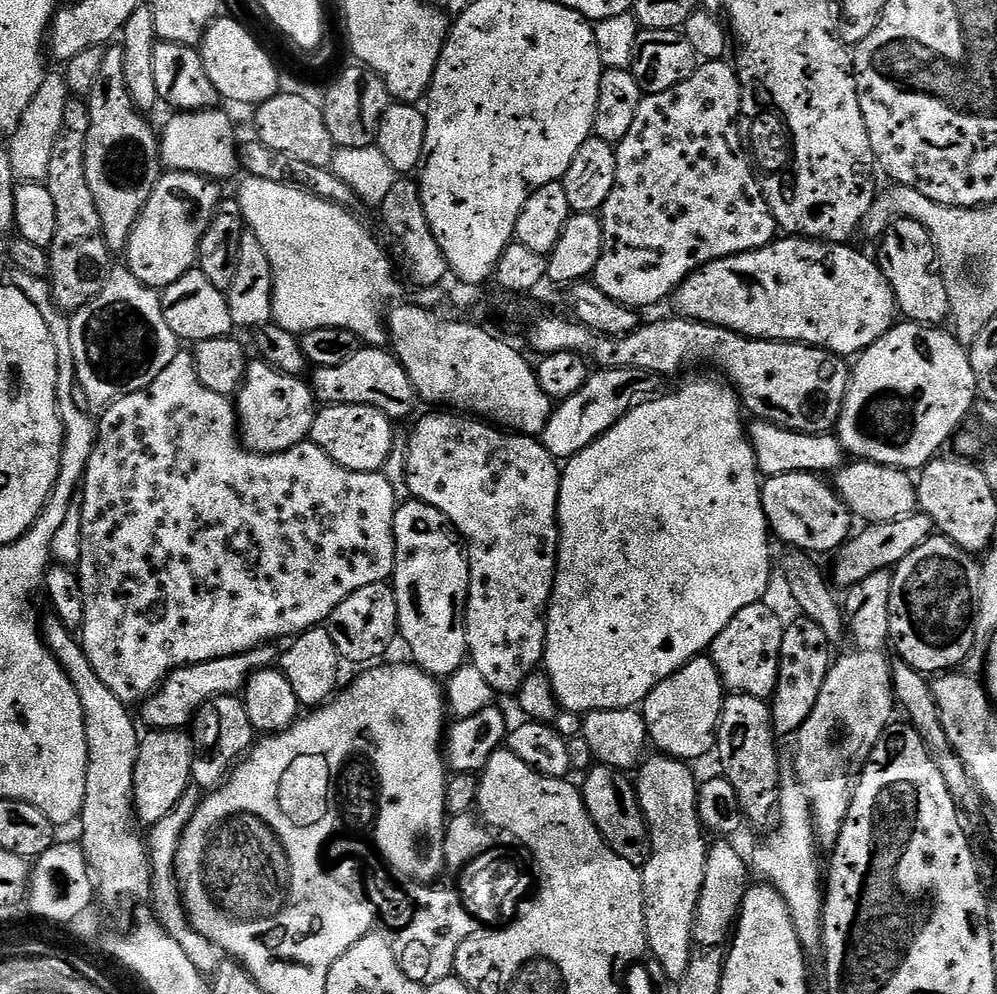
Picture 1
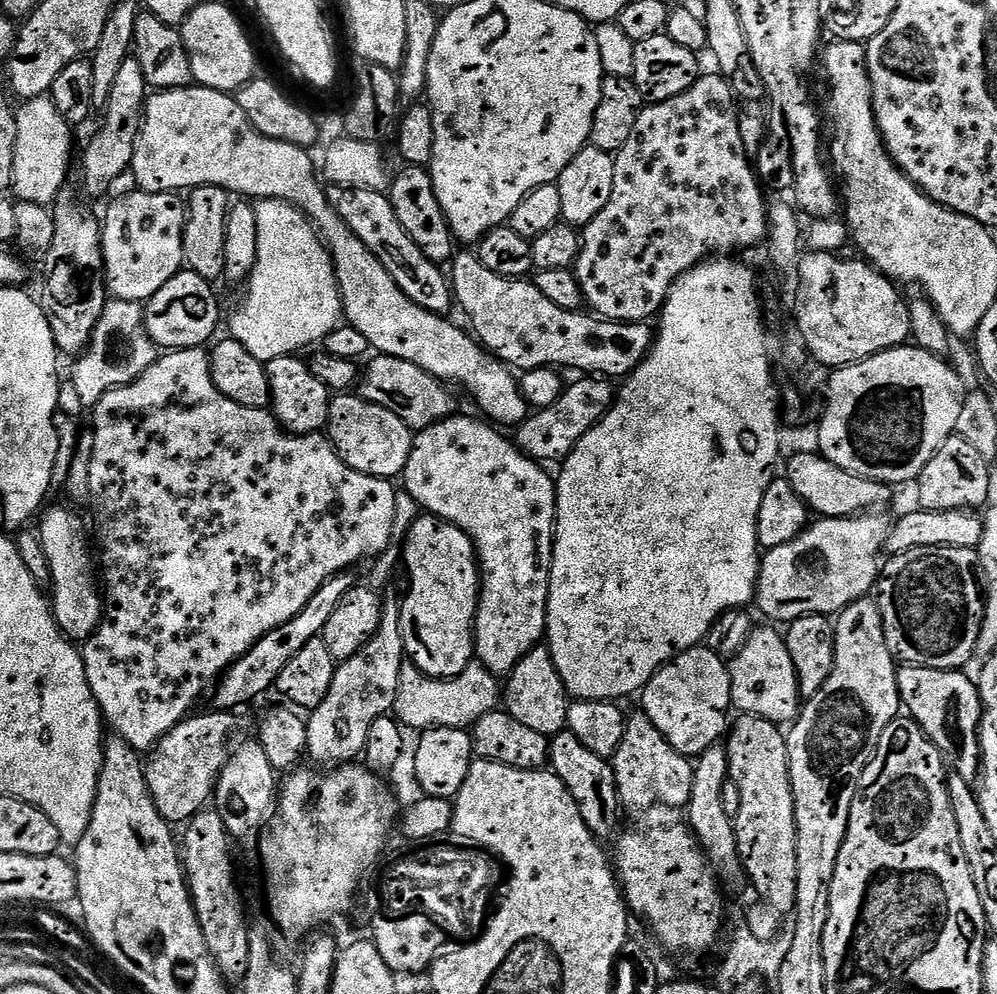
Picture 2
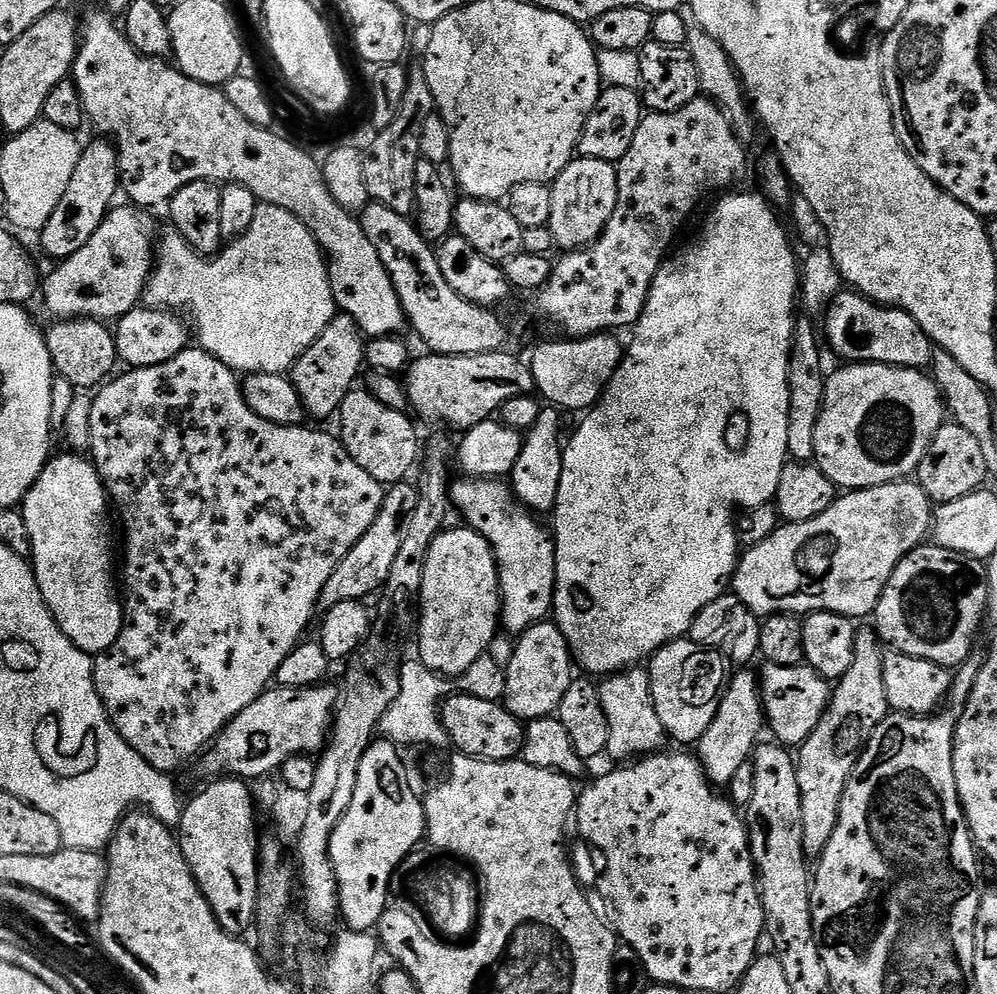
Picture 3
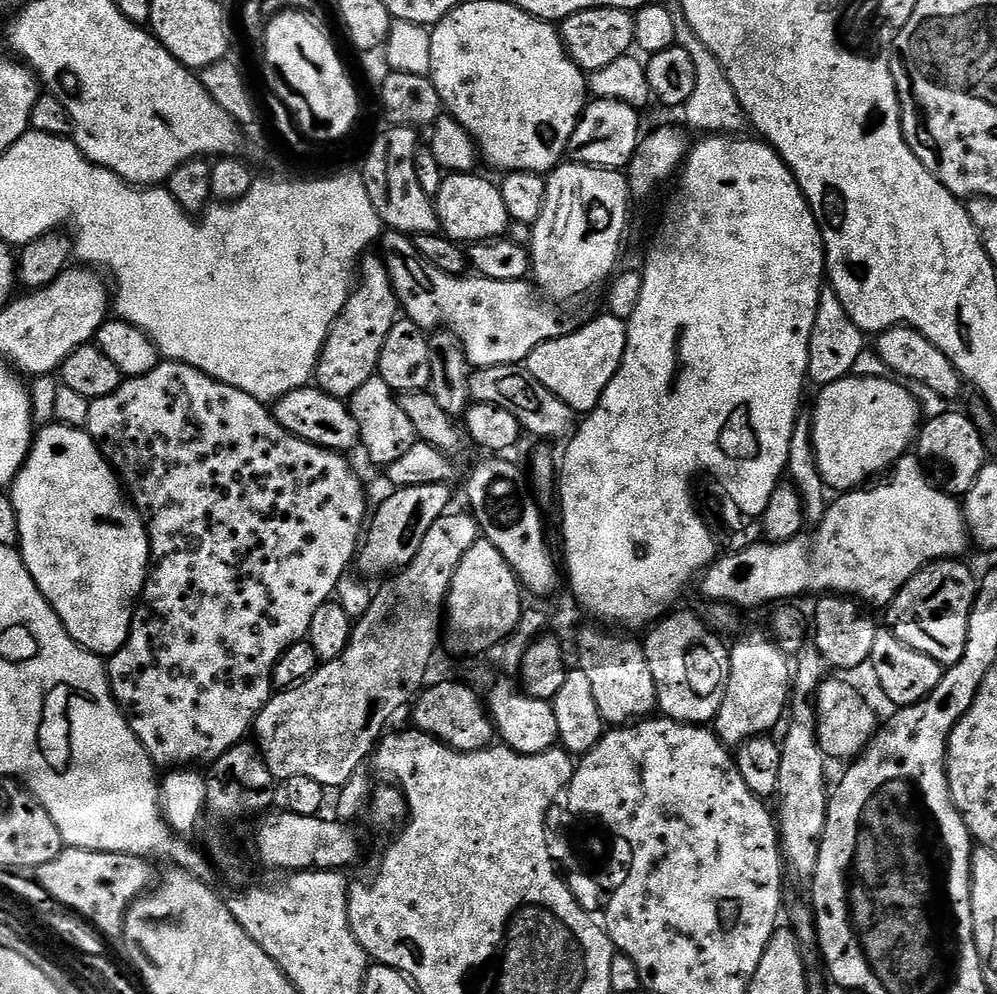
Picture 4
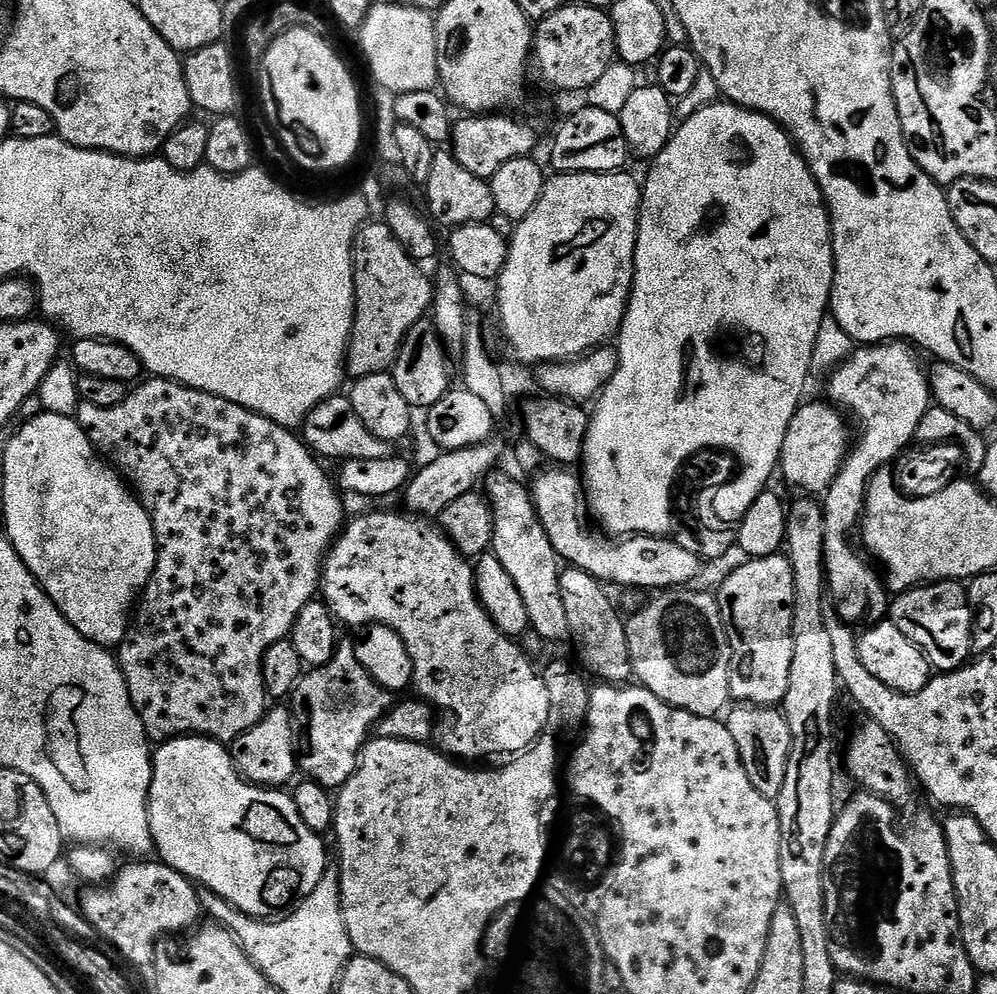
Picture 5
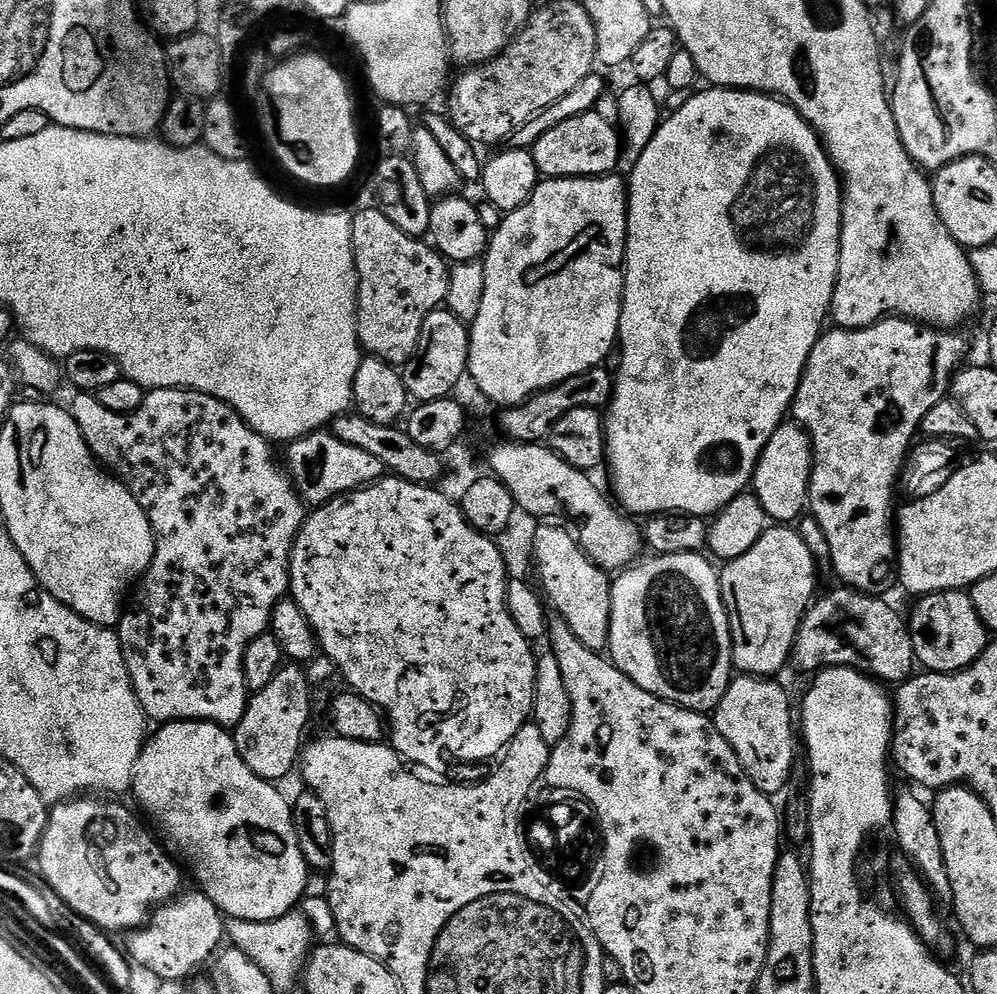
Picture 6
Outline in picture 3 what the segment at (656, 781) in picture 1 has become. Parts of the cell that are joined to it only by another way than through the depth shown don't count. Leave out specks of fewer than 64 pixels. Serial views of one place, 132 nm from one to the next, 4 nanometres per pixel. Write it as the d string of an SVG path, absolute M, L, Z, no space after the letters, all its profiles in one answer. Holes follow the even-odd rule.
M633 666L625 668L623 672L613 672L612 675L603 677L599 681L598 687L602 698L602 710L606 710L606 722L610 726L607 751L609 757L613 756L614 759L620 760L616 762L628 762L633 758L653 755L667 745L664 743L669 743L668 731L662 726L662 718L658 718L658 710L654 706L652 683L643 667Z

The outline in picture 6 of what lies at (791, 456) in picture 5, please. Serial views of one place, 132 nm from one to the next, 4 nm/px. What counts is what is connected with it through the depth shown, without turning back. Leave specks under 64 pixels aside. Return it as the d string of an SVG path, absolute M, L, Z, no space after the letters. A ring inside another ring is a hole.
M785 422L778 430L774 430L770 442L766 442L766 450L762 450L760 460L756 463L751 482L754 494L762 502L769 521L796 522L805 515L813 463L812 439L799 424Z

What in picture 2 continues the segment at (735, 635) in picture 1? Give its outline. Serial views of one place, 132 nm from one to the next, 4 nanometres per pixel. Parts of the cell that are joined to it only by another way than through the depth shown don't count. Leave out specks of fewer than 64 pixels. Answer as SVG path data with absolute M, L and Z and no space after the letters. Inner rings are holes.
M753 627L745 644L731 657L728 673L732 702L737 713L766 718L777 726L787 725L800 715L802 697L798 674L790 658L787 639L781 633L779 636L772 628Z

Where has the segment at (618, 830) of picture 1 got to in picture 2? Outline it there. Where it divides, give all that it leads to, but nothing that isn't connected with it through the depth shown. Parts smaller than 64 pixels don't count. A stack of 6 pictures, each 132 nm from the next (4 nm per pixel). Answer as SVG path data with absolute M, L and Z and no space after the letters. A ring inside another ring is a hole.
M567 730L551 737L548 763L551 771L555 772L556 777L570 790L578 806L578 814L582 814L582 822L586 822L591 832L598 838L612 835L615 837L621 827L619 824L622 809L611 763L605 757L586 750L586 746L582 746L582 742L578 742L578 738L574 738L574 734Z

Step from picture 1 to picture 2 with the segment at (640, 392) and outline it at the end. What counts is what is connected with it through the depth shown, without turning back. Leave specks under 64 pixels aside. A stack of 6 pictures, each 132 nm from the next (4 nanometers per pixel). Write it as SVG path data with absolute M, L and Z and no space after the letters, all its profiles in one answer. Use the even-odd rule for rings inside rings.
M576 378L567 385L554 406L533 411L528 419L515 425L516 444L529 458L537 462L562 462L578 446L578 442L612 408L614 384L608 378Z

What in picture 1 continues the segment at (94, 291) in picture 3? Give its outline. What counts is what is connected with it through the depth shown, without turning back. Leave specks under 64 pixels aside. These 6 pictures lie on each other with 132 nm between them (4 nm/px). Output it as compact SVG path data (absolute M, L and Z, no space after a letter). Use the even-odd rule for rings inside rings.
M165 171L161 175L128 239L126 267L138 282L163 290L178 282L182 274L193 271L202 234L220 207L220 188L219 183L193 172Z

